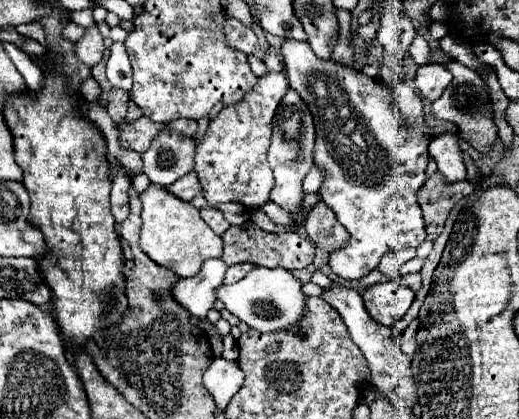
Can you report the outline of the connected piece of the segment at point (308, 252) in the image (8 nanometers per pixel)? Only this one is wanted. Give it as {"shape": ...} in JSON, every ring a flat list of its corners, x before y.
{"shape":[[248,221,242,227,230,227,224,235,224,253,222,259,226,265,236,265,236,263,256,263,264,267,284,267,284,269,302,269,308,267,314,261,314,245,300,233,290,231,290,233,268,233,260,229,256,223]]}

